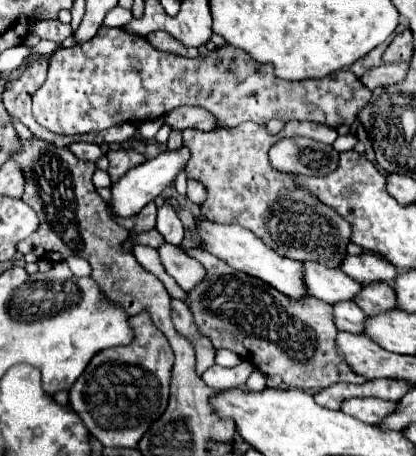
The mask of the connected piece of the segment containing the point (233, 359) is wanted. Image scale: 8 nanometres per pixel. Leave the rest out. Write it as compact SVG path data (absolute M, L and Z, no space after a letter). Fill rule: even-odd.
M219 349L217 351L217 359L215 359L215 363L221 365L221 367L237 367L241 361L243 359L237 353L229 351L229 349Z

